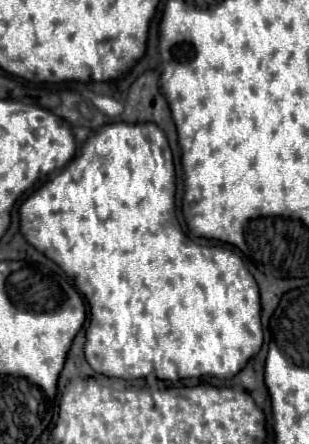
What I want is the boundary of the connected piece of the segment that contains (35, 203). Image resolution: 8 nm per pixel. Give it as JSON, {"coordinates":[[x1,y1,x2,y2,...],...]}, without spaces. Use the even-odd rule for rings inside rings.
{"coordinates":[[110,123,94,131,82,145,80,153,64,167,62,173,58,173,52,181,44,183,40,189,36,189,18,209,20,215,20,231,24,239,36,247,40,253,44,253,48,259,52,259,68,277,74,279,78,291,86,297,90,305,90,325,86,329,86,343,84,343,84,355,88,365,102,375,108,377,120,377,120,379,138,379,154,373,158,379,188,379,188,377,218,377,218,379,230,379,234,377,244,363,256,355,262,347,264,335,260,325,260,293,254,277,244,267,242,259,228,249,222,247,204,247,194,241,190,241,182,231,174,217,174,163,172,163,172,151,168,147,168,139,164,131,156,123]]}

